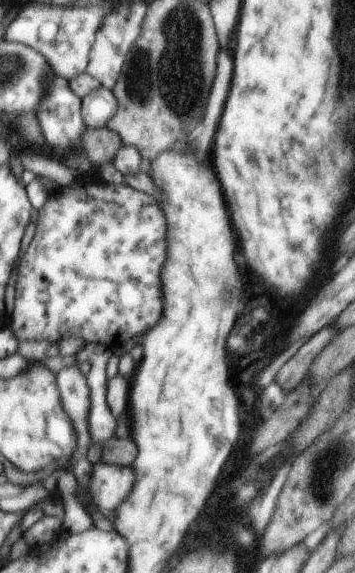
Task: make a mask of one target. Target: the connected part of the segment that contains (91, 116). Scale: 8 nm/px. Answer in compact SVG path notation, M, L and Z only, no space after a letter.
M104 86L81 98L81 109L85 125L93 128L106 128L108 120L117 109L116 96Z

